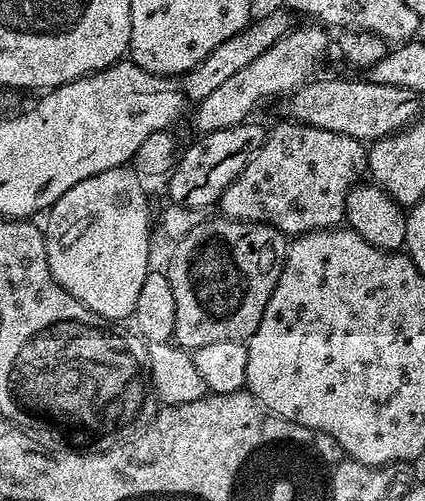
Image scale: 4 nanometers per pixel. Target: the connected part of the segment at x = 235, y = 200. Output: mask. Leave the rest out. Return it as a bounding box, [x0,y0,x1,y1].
[218,123,368,238]

